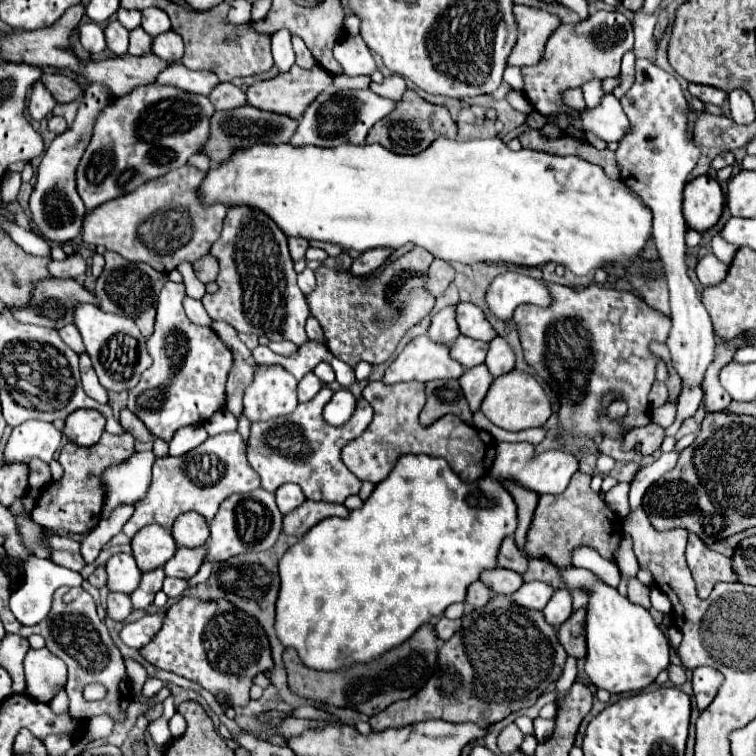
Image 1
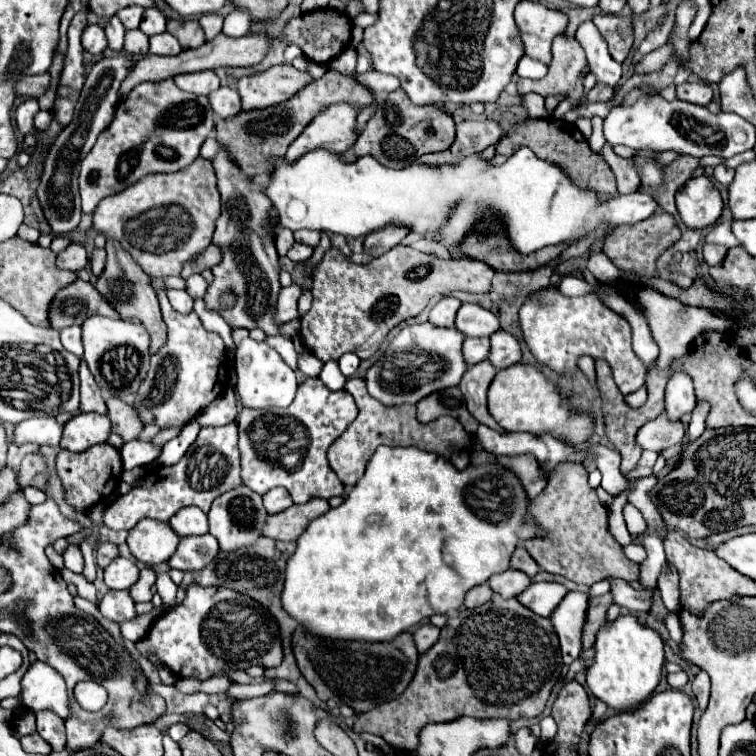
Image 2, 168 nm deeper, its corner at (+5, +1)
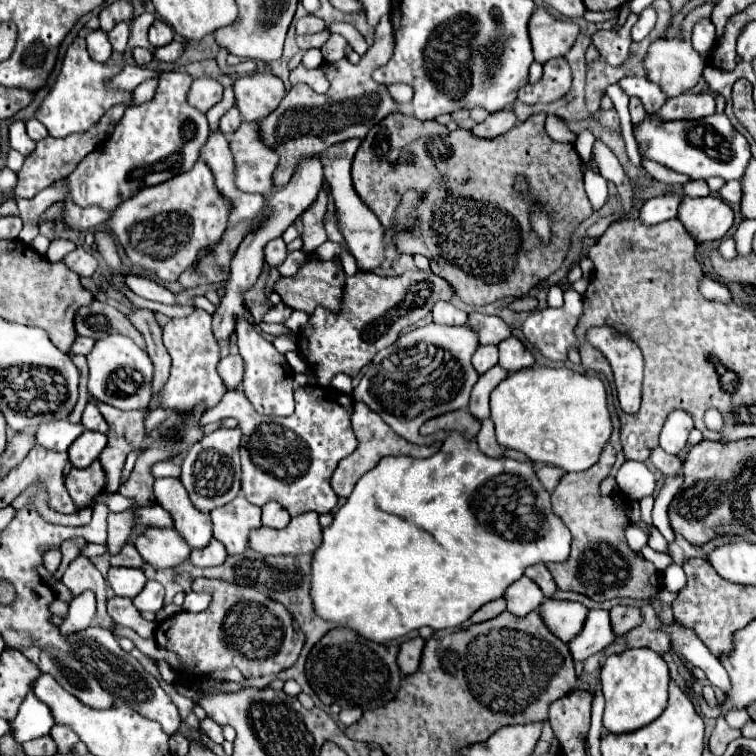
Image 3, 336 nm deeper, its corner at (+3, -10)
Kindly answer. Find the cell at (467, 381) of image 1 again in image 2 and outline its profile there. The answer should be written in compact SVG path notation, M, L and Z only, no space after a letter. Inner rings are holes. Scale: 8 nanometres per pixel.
M483 360L465 372L465 376L461 378L459 390L465 396L469 412L481 424L485 424L493 430L499 430L499 424L493 420L493 416L487 410L487 388L495 374L497 374L497 368L493 368L493 364L489 360Z

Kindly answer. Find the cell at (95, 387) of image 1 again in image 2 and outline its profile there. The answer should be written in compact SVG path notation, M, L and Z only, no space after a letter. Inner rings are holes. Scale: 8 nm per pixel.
M81 362L81 366L79 366L79 376L81 376L81 412L107 414L107 406L101 396L101 388L93 380L85 362Z

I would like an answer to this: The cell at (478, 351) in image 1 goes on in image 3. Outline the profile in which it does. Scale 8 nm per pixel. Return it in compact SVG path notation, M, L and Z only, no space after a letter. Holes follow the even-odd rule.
M485 345L485 347L477 347L477 351L473 353L473 367L475 371L481 375L487 369L491 369L493 365L497 365L497 347L495 345Z

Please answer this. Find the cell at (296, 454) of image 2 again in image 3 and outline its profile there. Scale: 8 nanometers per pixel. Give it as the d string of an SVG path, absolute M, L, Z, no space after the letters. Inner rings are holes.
M305 385L295 391L297 395L297 409L289 417L279 419L267 419L265 415L259 415L251 403L247 403L247 397L241 391L227 391L225 397L217 407L211 409L211 423L213 417L235 417L239 421L239 429L243 431L241 439L241 491L253 505L265 505L271 499L281 503L291 517L297 517L307 511L317 513L329 513L337 509L339 497L335 491L331 491L329 479L337 467L337 463L351 455L357 447L357 439L351 427L351 401L347 401L347 395L335 391L333 387L321 387L321 385Z

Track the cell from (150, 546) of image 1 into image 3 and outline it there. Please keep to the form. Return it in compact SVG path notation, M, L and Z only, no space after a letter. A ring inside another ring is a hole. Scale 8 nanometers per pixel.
M147 527L135 541L135 547L145 563L155 569L177 567L187 559L191 549L183 543L183 537L175 529Z

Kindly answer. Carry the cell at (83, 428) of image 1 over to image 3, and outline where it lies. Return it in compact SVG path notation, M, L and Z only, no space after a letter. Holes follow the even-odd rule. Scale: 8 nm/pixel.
M83 431L69 447L69 461L75 467L87 467L91 465L101 451L107 447L107 435L105 433L95 433L95 431Z

